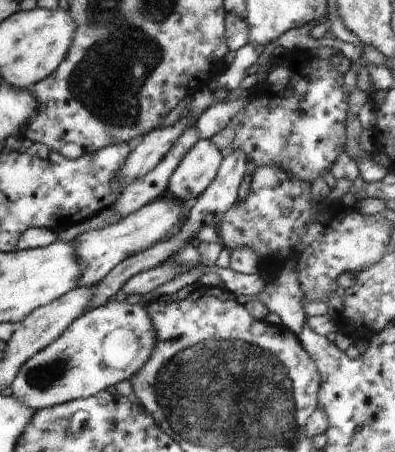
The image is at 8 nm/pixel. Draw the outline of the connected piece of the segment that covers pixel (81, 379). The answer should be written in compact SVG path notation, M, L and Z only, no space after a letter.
M117 296L102 306L88 309L62 332L52 344L37 352L20 366L18 374L10 384L10 396L32 410L39 411L70 401L88 398L102 390L128 380L146 364L156 344L156 332L145 306L128 304Z

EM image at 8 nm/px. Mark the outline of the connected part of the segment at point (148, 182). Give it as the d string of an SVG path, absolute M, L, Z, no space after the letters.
M188 126L154 170L150 170L142 180L136 180L124 188L122 196L112 206L114 212L125 217L154 199L164 196L170 176L174 174L174 170L182 162L184 155L198 140L200 136L197 127Z

